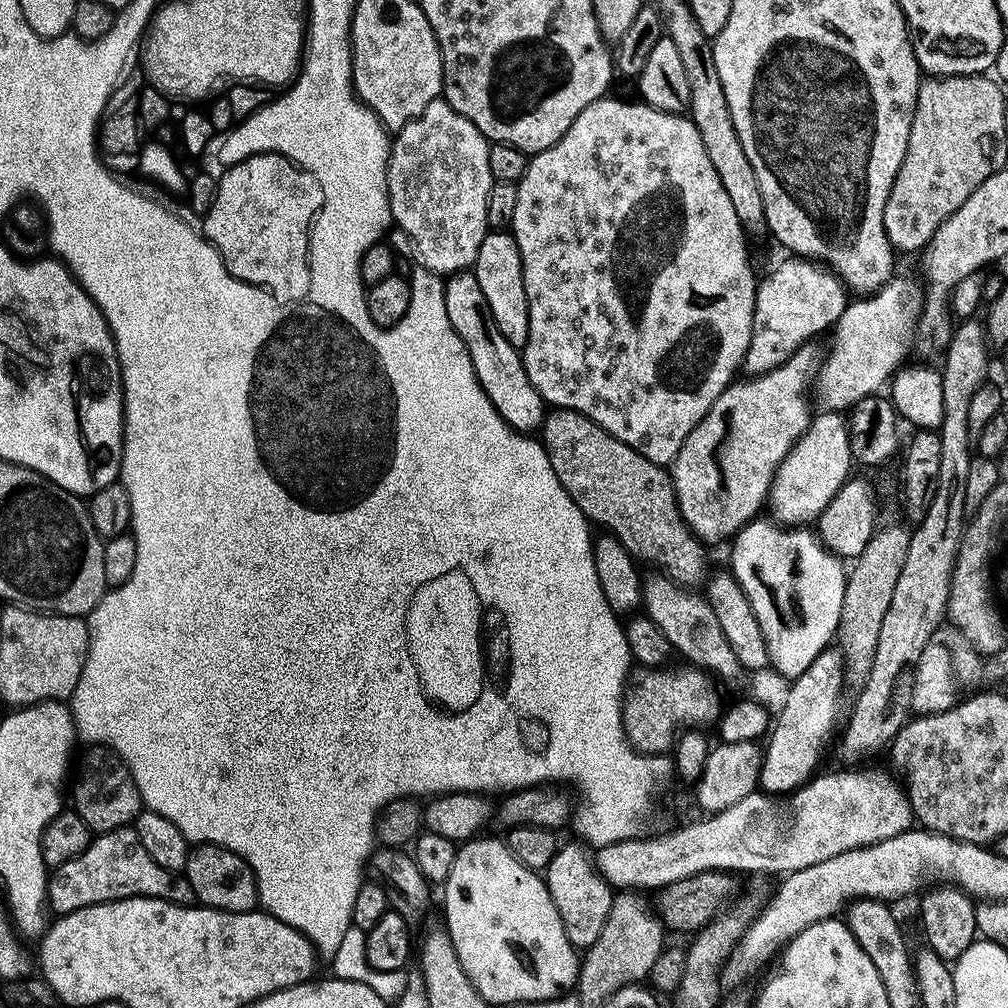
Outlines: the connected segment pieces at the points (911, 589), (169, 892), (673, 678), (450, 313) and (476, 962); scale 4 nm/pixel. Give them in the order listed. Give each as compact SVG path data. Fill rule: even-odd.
M969 318L958 324L947 341L948 353L944 356L944 368L940 372L942 422L938 431L942 438L942 463L938 473L938 490L934 490L934 502L930 502L926 518L919 520L911 529L906 562L895 583L889 609L882 619L873 666L864 686L859 689L860 697L852 708L844 741L840 744L840 756L844 760L860 760L879 748L887 749L900 729L908 723L913 711L911 692L916 667L932 635L946 620L952 568L966 525L966 478L970 475L970 462L974 455L974 438L968 429L970 398L974 396L974 390L986 382L987 376L984 375L988 372L990 353L984 325L979 319Z
M135 827L115 828L101 832L82 853L62 862L48 878L49 909L56 916L65 916L79 908L95 904L109 904L111 900L125 900L131 896L149 896L171 904L192 906L197 903L194 886L187 876L162 870L150 854L146 854L142 842L138 842Z
M699 666L670 667L641 667L640 672L631 673L625 687L622 705L624 732L628 736L628 743L637 752L667 753L682 732L707 729L707 724L715 725L722 715L717 681L705 669Z
M465 270L451 273L444 280L444 297L446 298L446 318L450 318L450 326L462 338L474 368L474 374L494 410L502 414L502 418L516 432L532 434L543 425L546 415L544 399L534 390L530 378L524 369L521 349L515 348L498 330L490 310L486 306L486 298L482 298L482 290L478 286L475 271Z
M473 838L457 847L454 867L442 885L443 923L454 942L454 950L458 954L458 962L462 962L462 970L466 970L478 994L482 994L482 998L492 1006L542 1003L571 993L580 973L581 957L570 938L566 938L566 930L562 930L558 906L554 906L554 898L550 898L550 890L543 875L522 866L522 862L518 862L518 858L510 854L503 839L484 839Z

